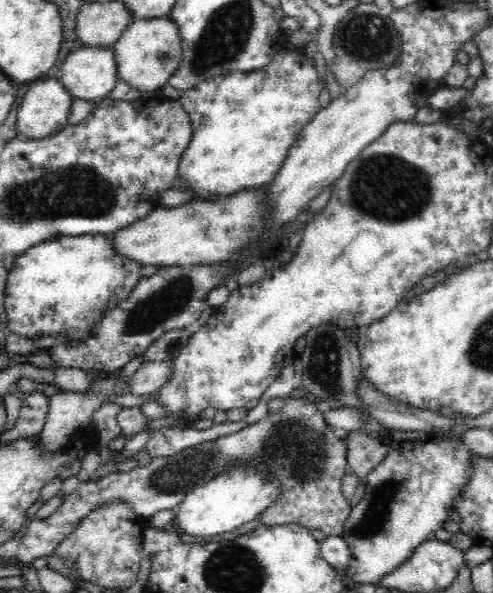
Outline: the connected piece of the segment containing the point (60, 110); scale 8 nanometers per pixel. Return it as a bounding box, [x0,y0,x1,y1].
[17,79,72,140]

